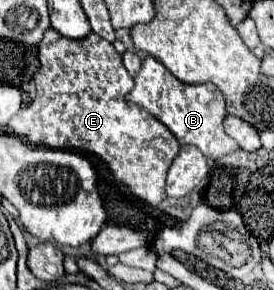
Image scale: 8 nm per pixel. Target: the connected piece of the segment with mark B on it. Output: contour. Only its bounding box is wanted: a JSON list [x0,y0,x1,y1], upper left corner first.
[128,55,238,161]

